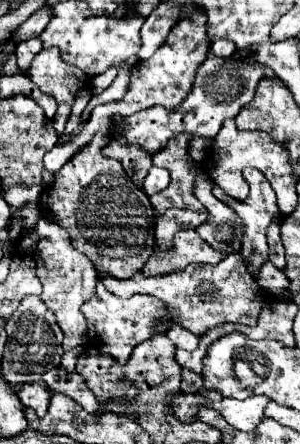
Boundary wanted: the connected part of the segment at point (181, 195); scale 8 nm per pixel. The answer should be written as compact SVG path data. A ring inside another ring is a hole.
M181 133L177 137L173 137L171 143L167 143L167 147L163 151L151 155L153 165L163 167L171 173L169 187L151 197L151 205L159 215L171 207L205 211L205 207L193 195L195 175L199 171L203 171L203 163L191 159L189 141L191 141L191 135Z

